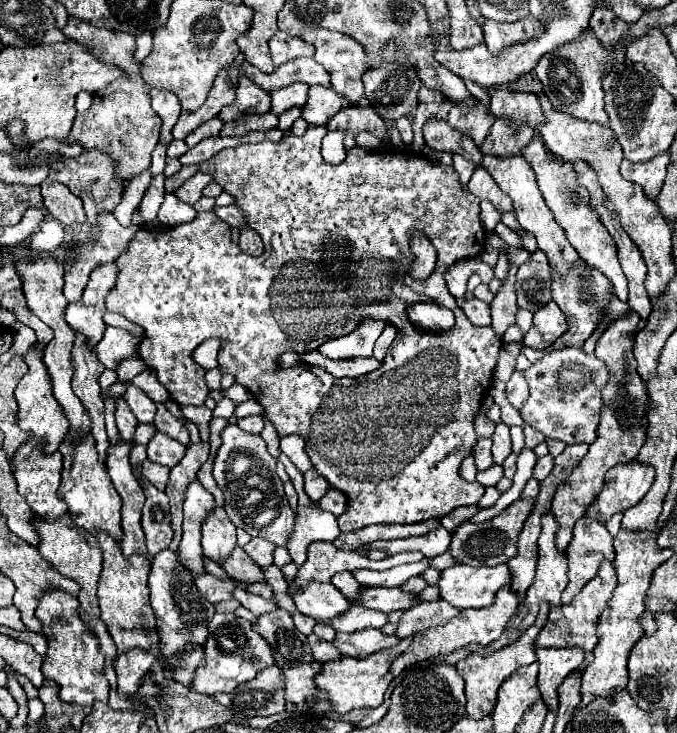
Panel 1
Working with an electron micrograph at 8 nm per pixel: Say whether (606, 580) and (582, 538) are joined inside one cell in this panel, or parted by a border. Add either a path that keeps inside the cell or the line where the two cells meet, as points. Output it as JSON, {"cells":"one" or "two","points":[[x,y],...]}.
{"cells":"two","points":[[562,604],[569,605],[581,593],[585,585],[593,577],[597,576],[602,564],[613,562]]}

